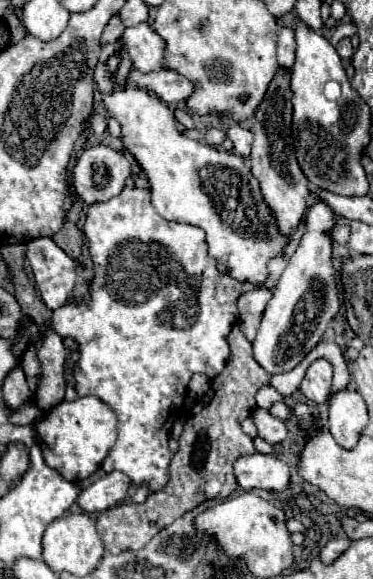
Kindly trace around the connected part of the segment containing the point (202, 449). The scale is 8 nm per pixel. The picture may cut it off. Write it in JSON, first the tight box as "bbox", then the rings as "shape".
{"bbox":[96,325,270,553],"shape":[[[234,325],[234,329],[230,331],[228,343],[230,359],[226,361],[224,371],[212,379],[208,393],[192,407],[192,413],[184,425],[184,431],[178,439],[180,447],[174,453],[168,469],[168,483],[162,489],[152,491],[144,503],[114,505],[98,515],[96,529],[108,553],[138,551],[158,531],[162,531],[206,499],[226,499],[238,489],[234,477],[234,461],[242,455],[254,455],[256,451],[254,441],[242,431],[242,421],[250,417],[252,409],[256,407],[254,395],[264,383],[270,381],[270,375],[254,361],[252,345],[242,335],[238,325]]]}

